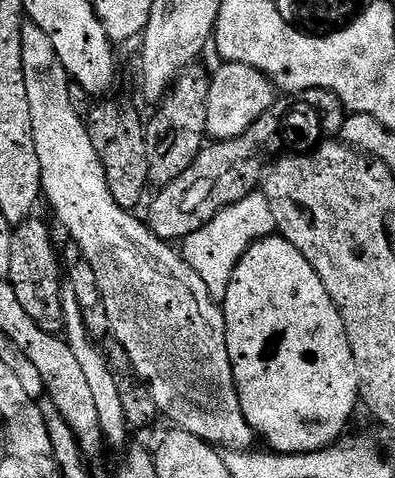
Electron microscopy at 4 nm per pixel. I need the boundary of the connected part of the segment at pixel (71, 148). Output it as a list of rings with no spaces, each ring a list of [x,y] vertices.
[[[28,22],[22,23],[21,33],[23,34],[23,78],[27,82],[27,102],[31,105],[31,130],[35,134],[35,150],[39,154],[39,166],[41,167],[41,191],[44,203],[53,207],[53,212],[57,215],[57,220],[69,231],[68,239],[79,246],[79,250],[87,262],[91,262],[91,270],[95,270],[95,282],[99,282],[99,294],[103,294],[103,306],[107,306],[107,318],[109,319],[109,330],[112,339],[117,340],[127,350],[127,354],[133,363],[133,370],[137,374],[137,379],[148,388],[150,394],[155,398],[155,406],[162,417],[170,420],[170,425],[176,426],[182,432],[190,432],[195,438],[206,440],[208,444],[216,446],[221,450],[230,452],[248,452],[254,447],[255,433],[253,427],[243,418],[243,406],[239,406],[239,394],[235,386],[233,377],[233,367],[231,358],[227,354],[227,334],[225,333],[225,313],[222,305],[207,294],[207,286],[203,286],[203,278],[191,270],[191,266],[186,262],[184,255],[177,252],[172,243],[168,240],[161,240],[149,229],[148,223],[144,219],[136,220],[134,213],[128,208],[121,208],[111,198],[111,190],[107,186],[107,174],[103,162],[99,158],[99,153],[95,146],[91,146],[91,134],[89,125],[84,119],[75,114],[74,107],[70,103],[70,91],[68,86],[71,83],[67,70],[63,62],[59,62],[59,54],[55,54],[55,45],[51,38],[39,30],[39,26]]]

